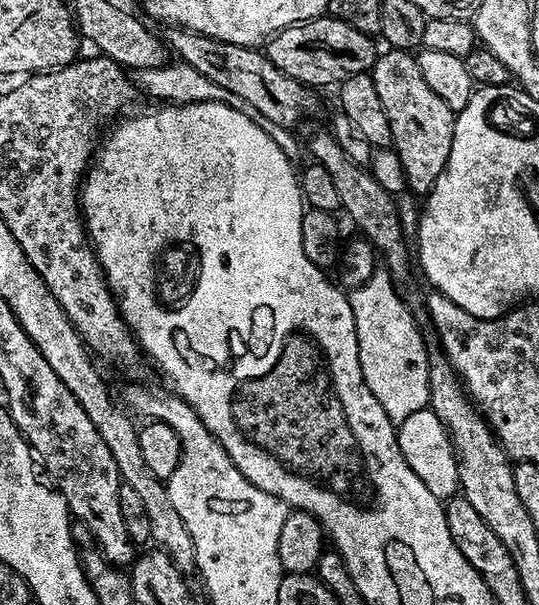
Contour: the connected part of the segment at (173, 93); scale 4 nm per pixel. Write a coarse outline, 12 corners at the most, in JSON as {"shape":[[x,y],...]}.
{"shape":[[188,64],[136,68],[130,80],[169,104],[227,104],[292,160],[290,129],[263,116]]}

